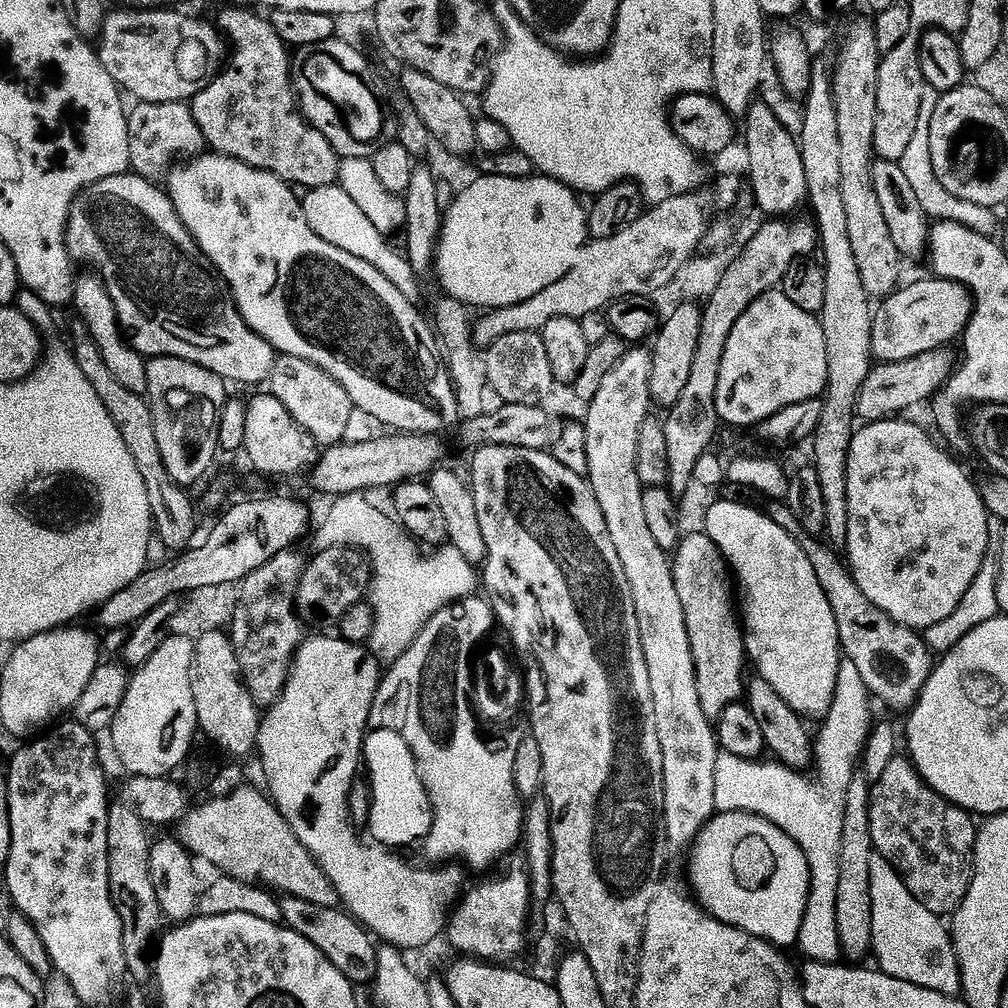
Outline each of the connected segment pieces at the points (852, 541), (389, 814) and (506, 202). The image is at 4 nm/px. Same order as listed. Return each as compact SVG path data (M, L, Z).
M891 418L878 420L872 423L865 423L864 429L857 431L852 437L848 450L848 477L846 478L846 498L848 499L848 509L850 510L850 530L848 531L848 546L846 549L846 563L852 569L852 576L858 582L862 594L878 606L894 622L898 622L907 628L917 630L927 630L942 618L950 618L954 610L962 602L966 590L970 590L970 582L974 582L974 574L984 561L986 550L990 547L988 543L988 508L982 502L980 489L970 477L964 473L964 468L956 460L951 460L922 429L916 424L911 424L906 418Z
M378 728L369 731L364 739L362 760L367 772L371 814L367 827L377 845L390 850L423 841L433 826L433 810L413 752L396 731Z
M481 174L478 182L467 185L456 196L447 211L443 213L440 236L436 243L434 275L436 274L437 278L440 279L440 284L444 287L445 294L450 296L449 298L453 301L465 305L469 309L475 310L475 308L480 308L479 310L491 310L494 308L514 306L518 302L526 302L530 298L534 298L534 294L546 290L546 286L554 286L554 282L558 282L558 278L566 275L574 266L574 262L578 262L578 254L582 254L584 245L590 239L588 235L588 212L586 211L585 205L580 205L576 200L579 200L577 193L573 192L562 181L553 180L551 176L533 174L526 178L506 178L505 176Z

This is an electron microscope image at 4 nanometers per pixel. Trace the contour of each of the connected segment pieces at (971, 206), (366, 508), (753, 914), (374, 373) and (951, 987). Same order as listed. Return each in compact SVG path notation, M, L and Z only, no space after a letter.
M925 87L922 94L922 110L918 114L918 126L914 130L914 138L910 138L910 146L906 146L906 154L902 154L898 163L903 173L906 174L907 180L910 181L911 187L918 194L922 210L925 211L927 217L935 218L937 221L949 220L965 224L971 232L995 233L996 220L992 217L995 216L993 209L978 206L974 202L962 202L962 198L954 198L954 194L950 194L950 190L946 190L946 186L942 186L942 182L938 182L938 178L934 174L934 166L930 158L930 118L932 108L938 106L940 98L941 93L935 92L933 88Z
M352 492L349 496L339 497L339 499L333 503L336 505L329 510L328 517L324 520L324 529L321 530L320 536L324 539L324 542L322 542L324 548L332 548L336 545L347 545L349 548L362 550L364 556L367 557L367 561L371 565L370 603L374 610L374 630L372 631L372 637L367 642L367 647L377 660L383 662L385 665L391 666L395 664L398 658L402 658L402 654L404 652L409 651L409 649L415 645L418 634L426 626L426 622L430 622L430 618L434 618L434 614L438 614L438 610L442 610L448 604L455 604L458 600L465 600L467 596L473 595L473 593L477 591L476 586L478 588L478 572L477 569L472 567L470 562L463 557L461 551L456 550L451 546L444 546L439 550L433 551L436 552L433 556L423 556L423 554L420 553L420 551L422 551L421 545L417 543L417 541L413 540L399 523L394 522L391 515L388 517L382 509L375 508L375 506L367 500L368 498L369 497L367 495L358 492Z
M721 812L713 815L696 835L690 855L688 876L692 879L691 891L704 911L723 924L771 941L781 950L788 950L788 947L796 944L810 894L810 870L806 854L802 854L798 845L782 830L778 830L778 826L752 812Z
M199 154L193 155L187 162L189 164L177 163L168 173L166 177L168 197L172 199L172 205L178 218L182 218L186 230L190 230L197 246L204 251L206 258L210 258L210 262L220 273L220 277L228 283L228 288L232 291L232 297L236 300L236 308L242 314L242 318L261 338L270 342L270 346L275 348L277 353L302 358L306 362L326 370L326 374L330 374L330 378L337 380L342 386L342 390L346 390L346 394L350 394L353 405L359 411L361 408L366 415L373 416L378 423L385 424L388 427L385 429L395 430L400 434L440 434L440 431L447 426L448 420L454 422L460 420L452 379L449 375L442 374L442 357L436 349L436 334L433 325L429 322L427 324L418 310L419 307L408 301L406 295L402 294L384 274L369 262L354 257L319 237L308 224L307 218L304 217L301 197L294 191L293 185L287 184L282 178L278 178L266 170L246 166L246 162L238 162L229 156Z
M874 854L870 858L870 910L872 911L872 950L879 971L890 974L900 981L912 982L924 989L938 990L947 996L961 993L961 972L957 964L956 951L952 945L949 925L939 916L935 916L918 902L906 888L898 870L886 858Z

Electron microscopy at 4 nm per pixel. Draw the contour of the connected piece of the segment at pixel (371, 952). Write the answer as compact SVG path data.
M285 896L279 901L283 923L292 928L298 934L306 937L311 944L318 946L322 954L326 954L329 962L353 985L361 986L367 982L375 981L376 978L376 953L377 941L371 932L349 914L343 907L327 908L326 906L314 906L302 898Z

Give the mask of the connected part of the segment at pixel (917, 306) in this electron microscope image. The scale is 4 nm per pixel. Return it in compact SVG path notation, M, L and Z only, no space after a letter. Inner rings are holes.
M931 279L920 280L917 284L905 283L897 287L891 296L883 297L879 301L872 318L872 354L879 363L902 362L903 359L915 358L926 351L947 349L952 344L951 340L961 339L971 320L973 294L957 281Z

